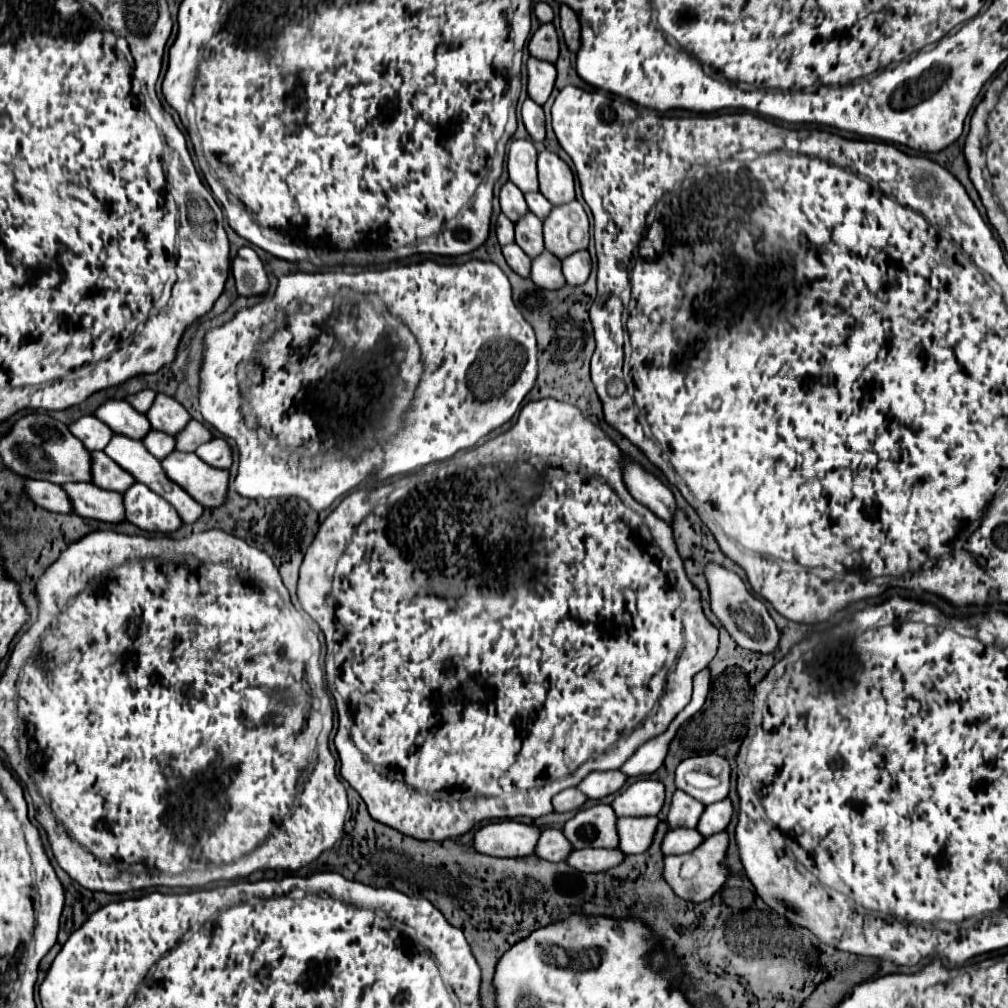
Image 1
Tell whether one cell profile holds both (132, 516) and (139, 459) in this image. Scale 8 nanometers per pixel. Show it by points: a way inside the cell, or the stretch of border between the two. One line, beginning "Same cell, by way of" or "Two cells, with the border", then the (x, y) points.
Two cells, with the border (136, 482), (145, 484), (155, 494), (162, 496), (167, 502), (170, 502), (184, 523)

